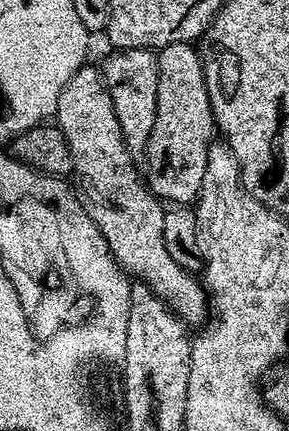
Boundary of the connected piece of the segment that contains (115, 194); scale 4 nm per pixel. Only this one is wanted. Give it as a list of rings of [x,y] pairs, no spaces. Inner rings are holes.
[[[85,64],[71,77],[69,84],[61,88],[61,96],[57,100],[57,108],[53,115],[59,131],[69,144],[69,152],[73,152],[75,165],[73,174],[74,177],[79,177],[78,189],[81,194],[83,189],[84,194],[81,201],[87,207],[89,217],[97,224],[101,236],[105,236],[109,252],[115,258],[115,263],[122,268],[124,275],[136,274],[134,277],[145,283],[162,302],[166,302],[171,311],[182,318],[184,323],[206,323],[209,317],[209,295],[204,283],[170,256],[165,236],[162,234],[164,203],[145,185],[140,167],[139,170],[135,167],[136,159],[121,136],[121,124],[117,124],[117,112],[113,112],[113,100],[109,96],[106,84],[103,83],[102,69],[98,65],[91,65]]]

